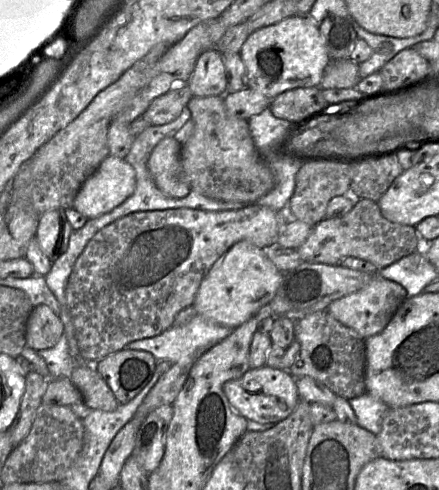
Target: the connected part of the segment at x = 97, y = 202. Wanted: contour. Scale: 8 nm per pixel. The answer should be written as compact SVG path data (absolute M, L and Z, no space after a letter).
M108 155L83 183L72 208L88 220L111 212L135 191L135 171L124 159Z

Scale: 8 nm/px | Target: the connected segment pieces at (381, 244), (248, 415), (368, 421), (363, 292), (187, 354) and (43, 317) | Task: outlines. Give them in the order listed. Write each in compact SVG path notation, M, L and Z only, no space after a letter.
M361 199L355 201L346 215L321 220L297 251L303 262L337 265L346 257L355 257L382 269L421 248L423 241L415 227L389 221L382 215L378 203Z
M266 364L259 368L250 369L240 378L230 380L223 386L231 406L247 420L260 424L278 423L287 418L301 400L296 377L288 370L271 367Z
M368 393L347 399L356 415L356 424L377 435L382 429L382 421L389 407L380 399Z
M375 275L361 290L333 301L326 311L341 324L354 330L363 339L367 339L386 328L407 298L408 294L403 286Z
M196 315L183 326L171 327L158 336L128 343L123 349L140 350L151 353L157 361L166 360L182 367L192 367L205 352L224 340L232 329L216 324L201 315Z
M47 305L34 307L26 323L26 344L38 351L52 348L64 333L60 317Z

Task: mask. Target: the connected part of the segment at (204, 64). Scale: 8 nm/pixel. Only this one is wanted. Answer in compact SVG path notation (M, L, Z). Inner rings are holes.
M209 49L198 57L187 86L193 97L224 96L227 93L227 76L220 51Z

